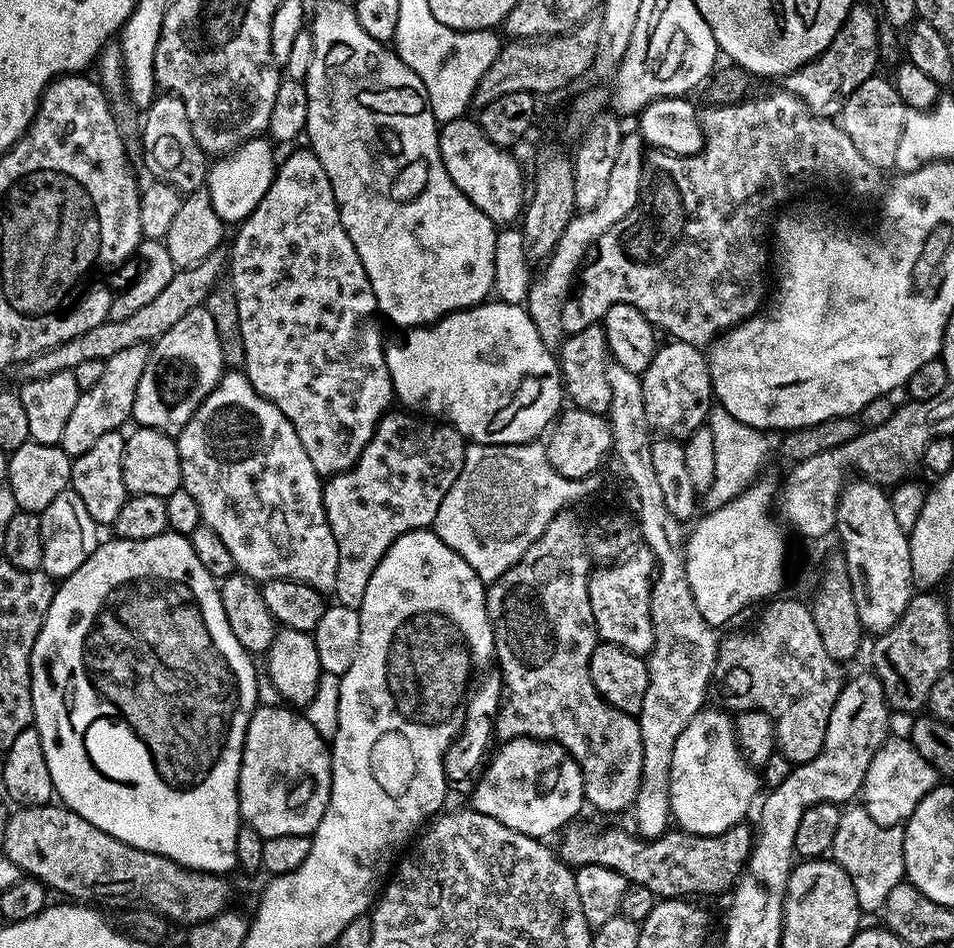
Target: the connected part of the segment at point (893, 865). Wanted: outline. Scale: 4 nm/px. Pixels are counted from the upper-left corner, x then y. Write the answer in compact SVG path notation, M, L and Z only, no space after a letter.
M845 807L842 811L842 822L838 822L838 834L834 834L830 856L838 866L842 866L842 870L846 870L846 874L850 874L861 913L879 913L890 890L905 879L904 830L899 824L882 826L866 814L864 807L852 807Z

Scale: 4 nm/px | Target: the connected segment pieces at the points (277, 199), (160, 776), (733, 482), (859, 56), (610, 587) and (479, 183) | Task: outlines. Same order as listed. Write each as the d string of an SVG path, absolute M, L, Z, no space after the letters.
M311 150L292 152L285 160L279 161L276 175L270 182L270 190L258 202L258 206L235 229L236 241L230 247L230 287L238 302L238 316L241 319L242 340L245 342L245 362L242 371L249 382L262 394L262 398L269 400L294 426L298 434L298 442L302 442L302 450L306 450L306 458L314 466L314 470L322 478L336 476L340 472L351 472L358 462L362 450L366 450L368 441L372 439L378 422L385 412L394 404L392 379L390 370L386 366L384 349L386 339L380 333L381 321L378 319L378 309L374 290L370 286L370 278L362 266L362 258L358 258L358 250L354 250L354 242L350 242L350 234L346 234L346 226L342 226L340 207L334 198L334 190L330 186L330 178L326 178L326 170L322 170L322 162Z
M167 531L158 538L146 538L142 542L108 538L105 544L104 541L97 543L94 554L90 554L90 558L82 562L74 574L59 581L50 602L50 610L46 610L42 630L30 654L32 718L34 727L42 738L42 754L46 754L46 766L50 766L52 787L63 807L71 808L86 818L86 822L98 826L98 830L138 850L157 852L187 868L217 874L228 874L231 868L235 869L235 836L242 825L240 763L244 753L244 735L252 713L258 707L258 669L252 665L252 660L253 657L241 646L238 638L234 638L230 622L226 622L226 610L222 610L218 582L206 574L206 569L202 567L202 562L198 562L187 536Z
M719 406L709 412L706 426L714 434L714 482L706 493L707 507L713 510L738 498L751 484L756 483L768 460L768 444L764 441L765 433L761 429L738 422L734 414Z
M853 3L847 18L837 27L830 46L816 59L783 77L783 87L795 94L815 116L839 117L846 98L850 98L866 78L877 75L876 64L881 63L878 46L881 21L877 9L873 5L872 8L868 4Z
M640 546L615 566L604 566L601 567L604 568L601 572L591 573L588 582L590 606L594 610L594 622L601 641L622 646L633 652L635 656L647 657L651 652L656 641L656 627L652 624L652 581L657 567L654 553L647 546Z
M475 119L445 120L439 125L440 160L446 166L446 174L490 218L497 226L512 224L521 219L526 207L526 186L524 190L524 172L513 153L506 148L494 146L490 138L481 130Z

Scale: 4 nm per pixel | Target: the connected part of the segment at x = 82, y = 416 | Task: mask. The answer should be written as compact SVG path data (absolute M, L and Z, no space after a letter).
M139 344L129 346L127 350L118 350L118 354L104 361L102 379L81 391L59 442L60 449L67 456L75 458L86 454L86 450L90 450L90 446L94 446L94 442L98 442L102 434L123 429L123 424L129 423L138 390L138 378L142 378L142 370L146 370L148 349L149 345Z

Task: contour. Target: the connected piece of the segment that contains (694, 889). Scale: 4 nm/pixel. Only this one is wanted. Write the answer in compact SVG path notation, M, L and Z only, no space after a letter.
M744 822L735 824L730 830L717 836L695 836L693 832L669 830L653 840L645 840L635 831L627 832L624 828L604 828L599 832L596 828L568 826L563 829L562 835L559 837L561 840L558 855L565 864L573 869L587 864L606 866L610 870L622 874L631 883L641 884L649 890L654 890L657 898L675 900L677 898L700 898L696 896L716 896L719 892L726 891L725 893L727 893L744 872L750 851L750 832L748 836L746 825L747 823Z

